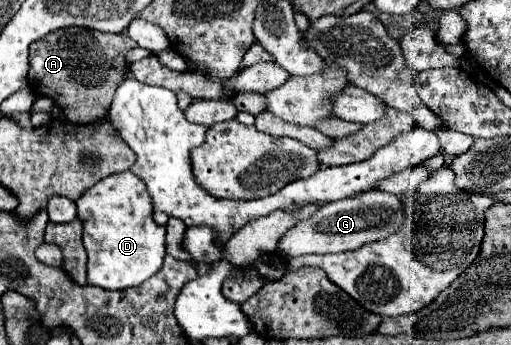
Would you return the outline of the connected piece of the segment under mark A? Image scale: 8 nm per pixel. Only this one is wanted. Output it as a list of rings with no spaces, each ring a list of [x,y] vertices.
[[[61,28],[45,34],[29,46],[29,88],[39,96],[53,98],[63,108],[63,114],[73,124],[95,124],[103,120],[115,88],[125,80],[125,52],[137,44],[127,34],[105,34],[87,28]]]

